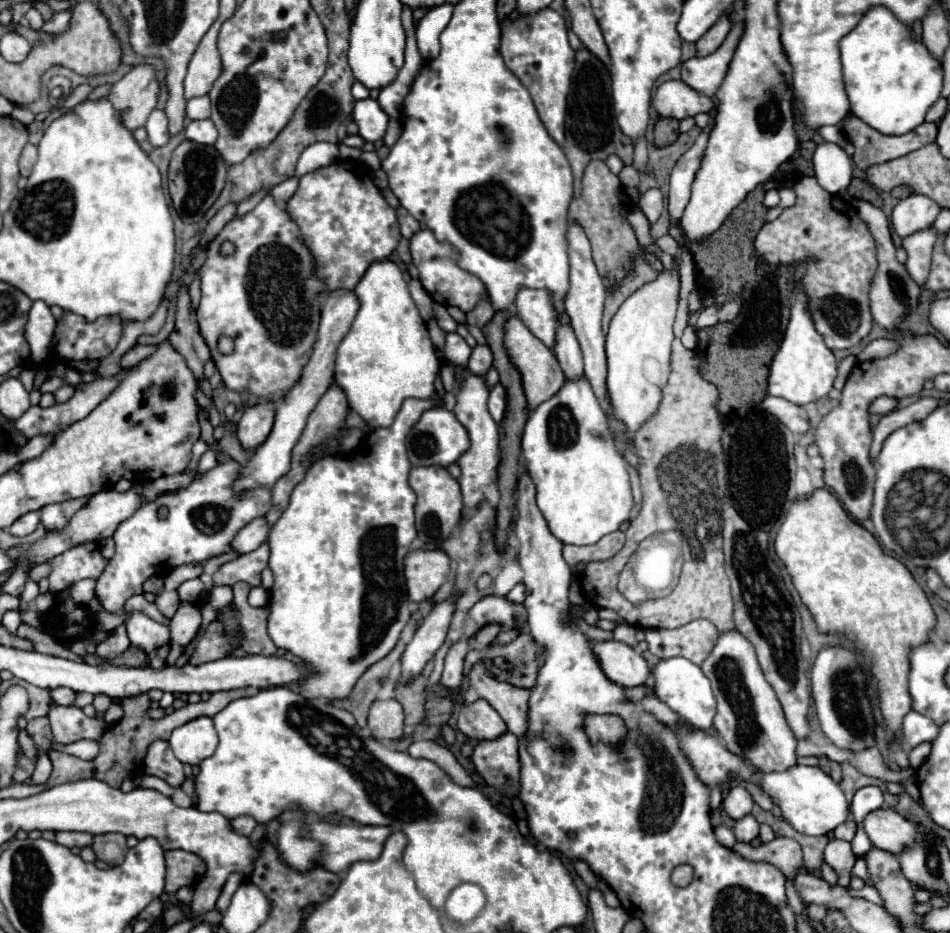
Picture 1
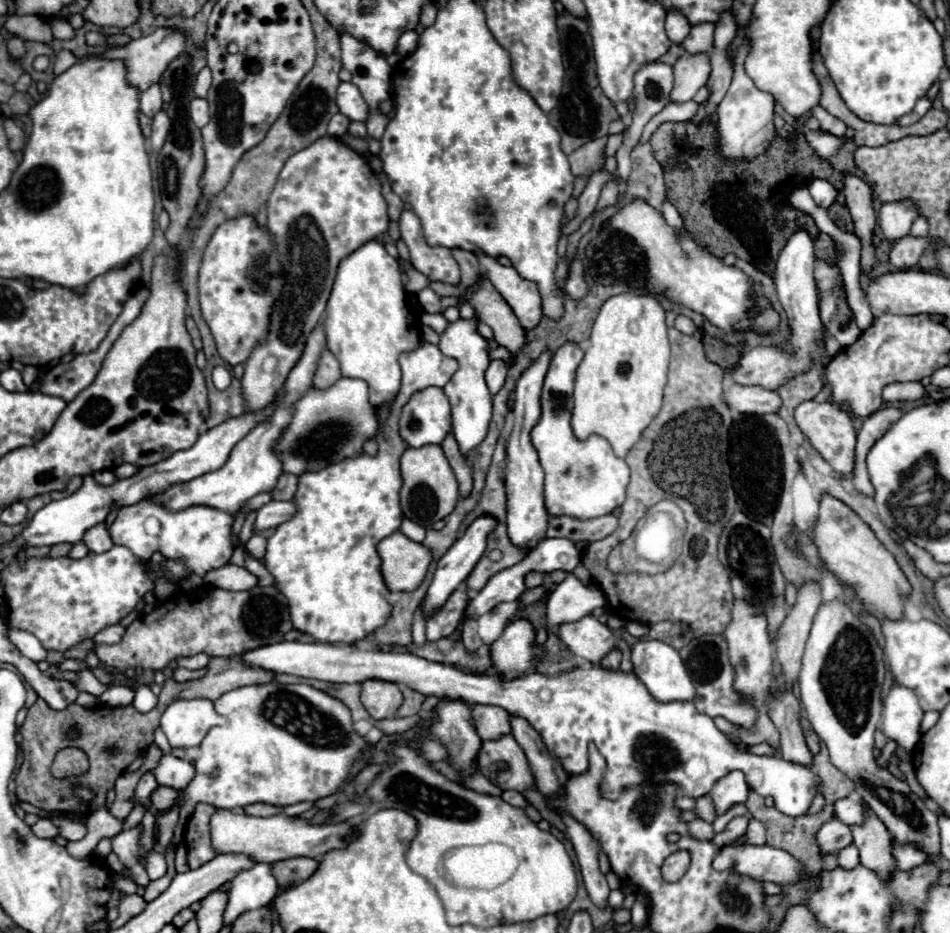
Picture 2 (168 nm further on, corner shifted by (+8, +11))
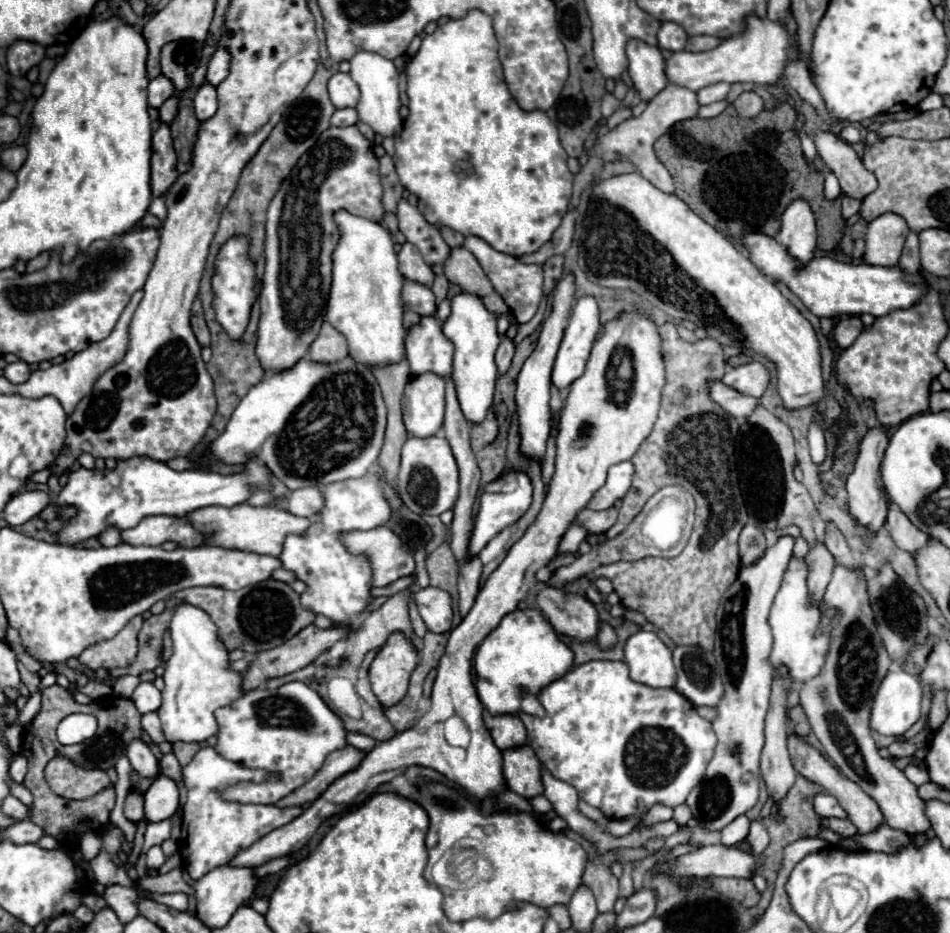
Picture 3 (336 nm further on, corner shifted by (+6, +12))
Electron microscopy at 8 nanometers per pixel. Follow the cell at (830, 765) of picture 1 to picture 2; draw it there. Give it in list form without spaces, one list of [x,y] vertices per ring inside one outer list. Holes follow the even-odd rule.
[[[802,714],[802,720],[800,720],[800,724],[802,724],[802,730],[804,730],[804,738],[806,738],[806,744],[808,744],[810,752],[812,752],[812,754],[818,754],[818,750],[820,750],[820,740],[818,740],[816,732],[810,728],[808,720],[804,720],[804,714]]]

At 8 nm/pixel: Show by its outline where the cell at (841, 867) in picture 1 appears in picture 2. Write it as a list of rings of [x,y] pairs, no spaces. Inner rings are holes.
[[[832,818],[828,820],[820,832],[818,832],[818,846],[820,852],[828,852],[828,854],[836,854],[838,850],[842,850],[844,846],[852,844],[852,832],[846,824],[842,824],[840,820]]]

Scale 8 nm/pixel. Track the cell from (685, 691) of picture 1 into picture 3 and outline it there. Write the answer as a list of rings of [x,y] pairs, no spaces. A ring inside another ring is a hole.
[[[638,631],[624,647],[624,661],[630,667],[630,677],[654,689],[672,689],[676,685],[676,667],[672,651],[658,639],[656,633]]]

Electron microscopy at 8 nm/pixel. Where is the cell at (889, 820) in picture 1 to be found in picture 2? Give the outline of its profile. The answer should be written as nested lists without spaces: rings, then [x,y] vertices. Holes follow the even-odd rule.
[[[852,794],[852,796],[846,796],[846,798],[840,798],[834,802],[834,818],[848,824],[848,826],[854,826],[854,824],[862,824],[864,820],[864,804],[860,800],[860,796]]]

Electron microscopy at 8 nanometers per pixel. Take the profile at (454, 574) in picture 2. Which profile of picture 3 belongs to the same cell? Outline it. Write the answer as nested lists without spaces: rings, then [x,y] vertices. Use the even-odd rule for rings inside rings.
[[[510,471],[504,477],[496,479],[494,483],[488,483],[480,495],[480,511],[474,519],[474,529],[470,533],[466,557],[468,559],[476,557],[490,543],[490,539],[494,539],[502,529],[506,529],[514,521],[518,521],[524,515],[524,511],[530,507],[530,503],[532,503],[532,483],[526,473]]]

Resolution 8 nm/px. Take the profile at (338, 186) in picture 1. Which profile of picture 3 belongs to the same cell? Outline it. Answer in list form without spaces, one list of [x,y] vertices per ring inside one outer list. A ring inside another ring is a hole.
[[[356,125],[326,129],[316,145],[300,157],[300,161],[294,165],[294,169],[282,181],[278,193],[270,201],[264,247],[266,271],[264,287],[260,293],[260,323],[256,333],[256,357],[266,375],[286,371],[300,359],[304,359],[324,323],[326,301],[332,285],[332,253],[340,241],[340,229],[334,221],[334,213],[340,209],[346,209],[348,213],[366,217],[370,221],[382,221],[386,213],[382,207],[378,159],[372,151],[372,143],[358,131]]]

